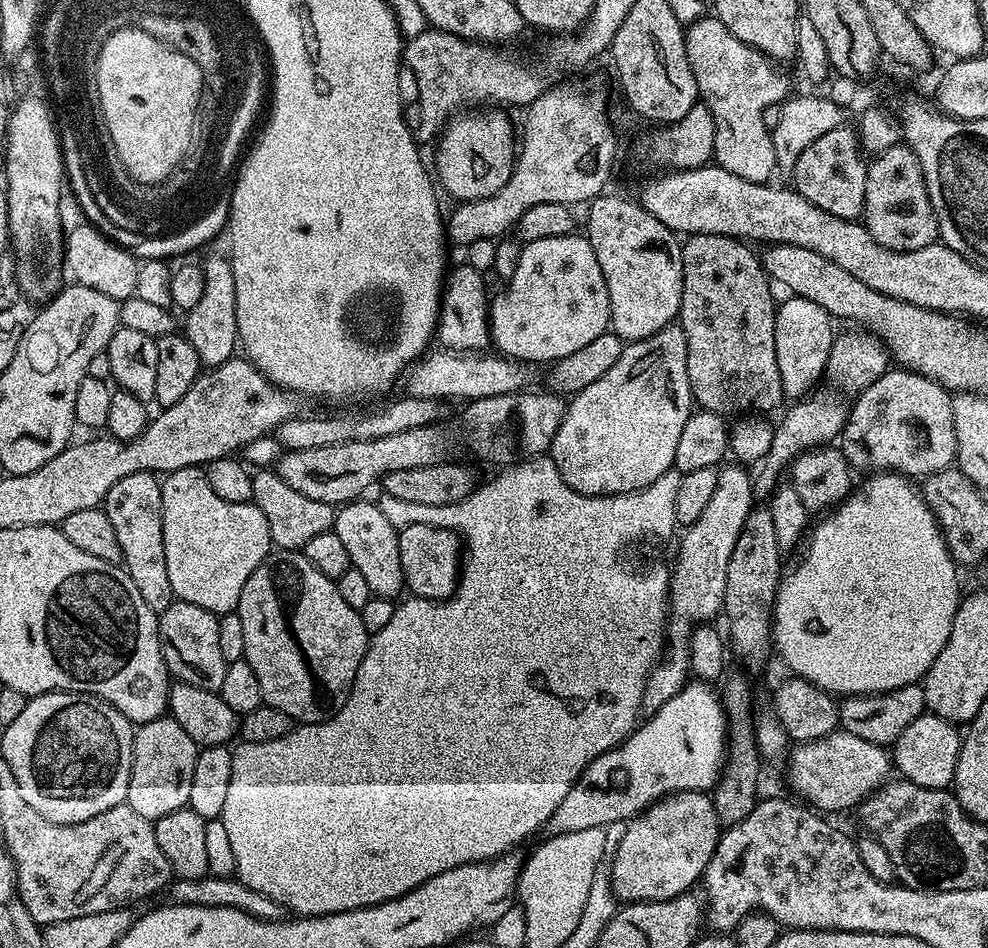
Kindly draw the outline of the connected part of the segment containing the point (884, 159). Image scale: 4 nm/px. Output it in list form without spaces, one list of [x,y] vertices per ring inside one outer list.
[[[903,143],[893,145],[868,164],[862,223],[874,242],[891,252],[918,250],[937,239],[936,215],[932,213],[932,203],[924,185],[920,163],[912,149]]]

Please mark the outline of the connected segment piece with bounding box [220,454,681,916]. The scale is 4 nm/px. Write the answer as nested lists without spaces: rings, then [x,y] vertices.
[[[548,454],[533,456],[530,460],[522,460],[505,467],[501,476],[496,476],[485,488],[477,487],[468,496],[460,501],[450,502],[448,505],[426,505],[425,503],[395,501],[390,508],[391,515],[400,522],[415,522],[429,524],[435,528],[451,528],[457,536],[462,538],[466,551],[462,556],[462,571],[458,577],[458,587],[454,595],[446,600],[422,600],[408,598],[405,604],[397,603],[393,610],[393,617],[371,637],[366,654],[362,658],[362,666],[358,666],[358,674],[354,678],[354,686],[342,706],[342,710],[335,716],[324,720],[321,724],[300,724],[293,727],[290,734],[282,738],[274,738],[274,742],[254,742],[253,744],[241,743],[232,753],[232,769],[230,770],[230,787],[226,794],[226,806],[222,806],[220,820],[226,826],[227,837],[230,838],[231,849],[234,850],[234,862],[236,863],[235,875],[239,881],[250,890],[264,894],[266,898],[273,899],[292,914],[315,914],[327,916],[330,912],[345,912],[355,908],[368,908],[372,904],[385,904],[388,900],[394,900],[414,890],[420,884],[425,884],[432,876],[442,874],[451,868],[457,868],[463,864],[477,864],[480,860],[492,860],[496,856],[502,856],[513,851],[515,844],[523,842],[527,836],[535,834],[539,828],[543,829],[548,820],[558,810],[558,802],[566,798],[570,792],[570,786],[586,770],[594,758],[598,758],[604,752],[621,744],[627,736],[637,727],[641,719],[640,712],[644,708],[644,691],[648,685],[648,678],[653,668],[661,659],[666,648],[666,629],[670,619],[670,572],[660,564],[635,564],[628,557],[628,548],[632,548],[643,536],[668,536],[676,523],[676,499],[678,498],[678,486],[681,473],[671,470],[662,474],[657,481],[638,489],[636,492],[618,493],[613,496],[584,496],[574,491],[563,481],[562,474],[555,466],[555,462]]]

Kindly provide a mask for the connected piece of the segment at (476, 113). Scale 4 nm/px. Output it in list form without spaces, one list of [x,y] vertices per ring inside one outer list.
[[[468,110],[444,125],[435,145],[434,176],[439,187],[453,196],[453,201],[490,198],[512,177],[518,155],[518,132],[512,129],[512,120],[504,112],[507,111]]]

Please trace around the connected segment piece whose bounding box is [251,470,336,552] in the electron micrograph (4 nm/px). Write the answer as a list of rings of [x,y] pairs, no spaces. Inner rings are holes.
[[[260,470],[252,477],[252,499],[258,510],[266,517],[266,526],[270,526],[270,538],[277,549],[285,552],[298,552],[323,532],[333,531],[336,523],[336,512],[333,505],[326,502],[314,502],[306,494],[298,494],[291,486],[286,486],[274,470]]]

